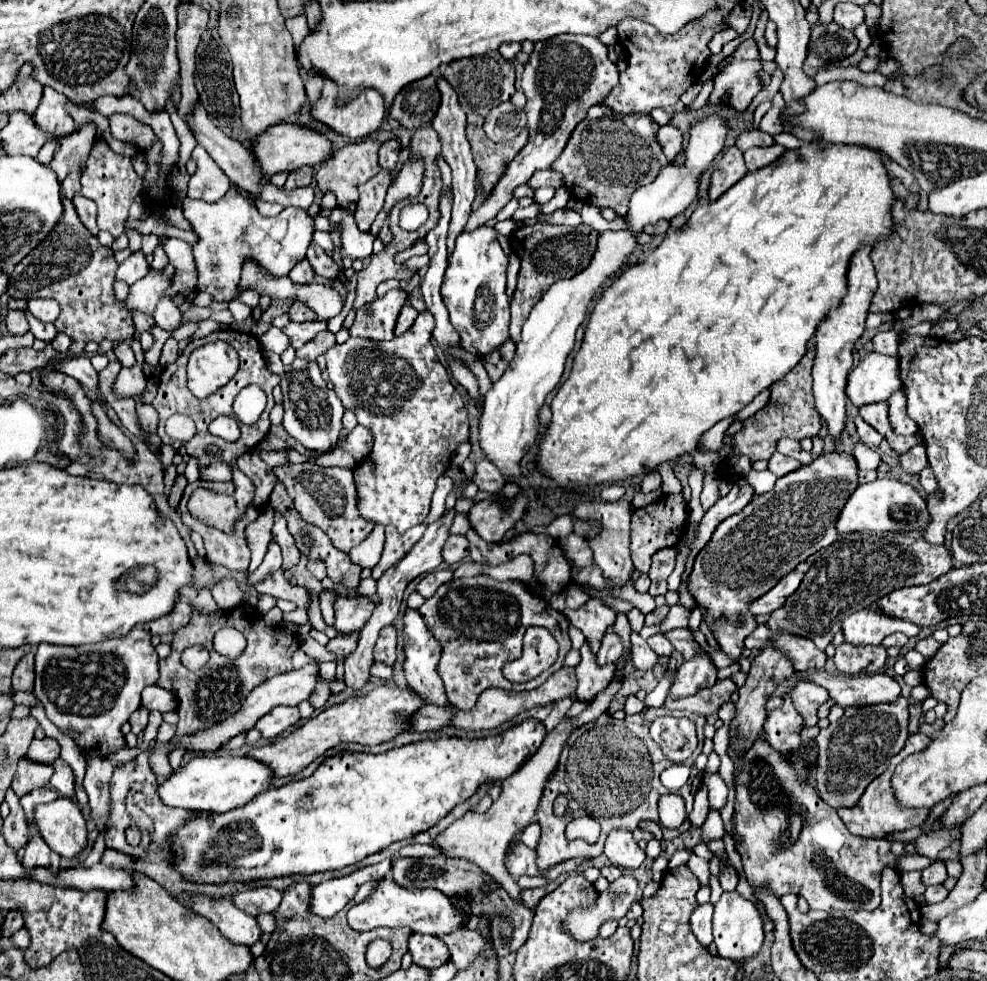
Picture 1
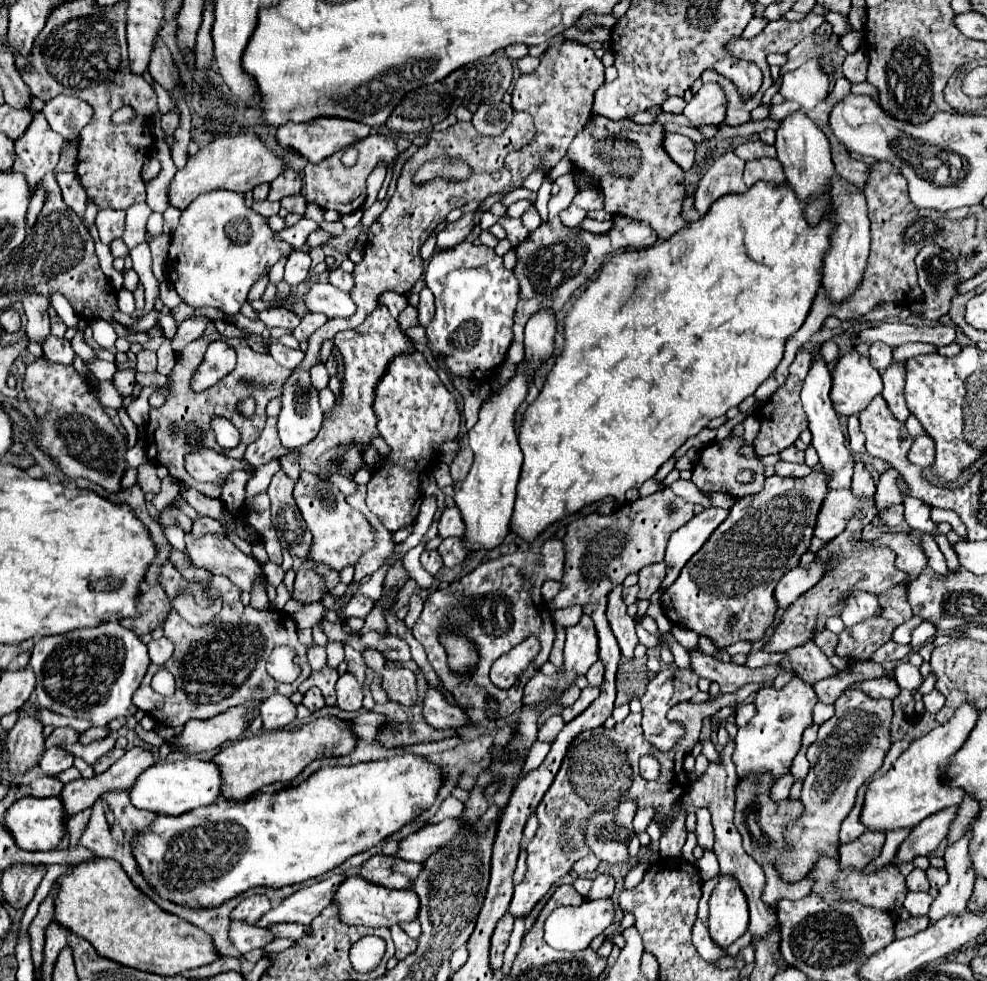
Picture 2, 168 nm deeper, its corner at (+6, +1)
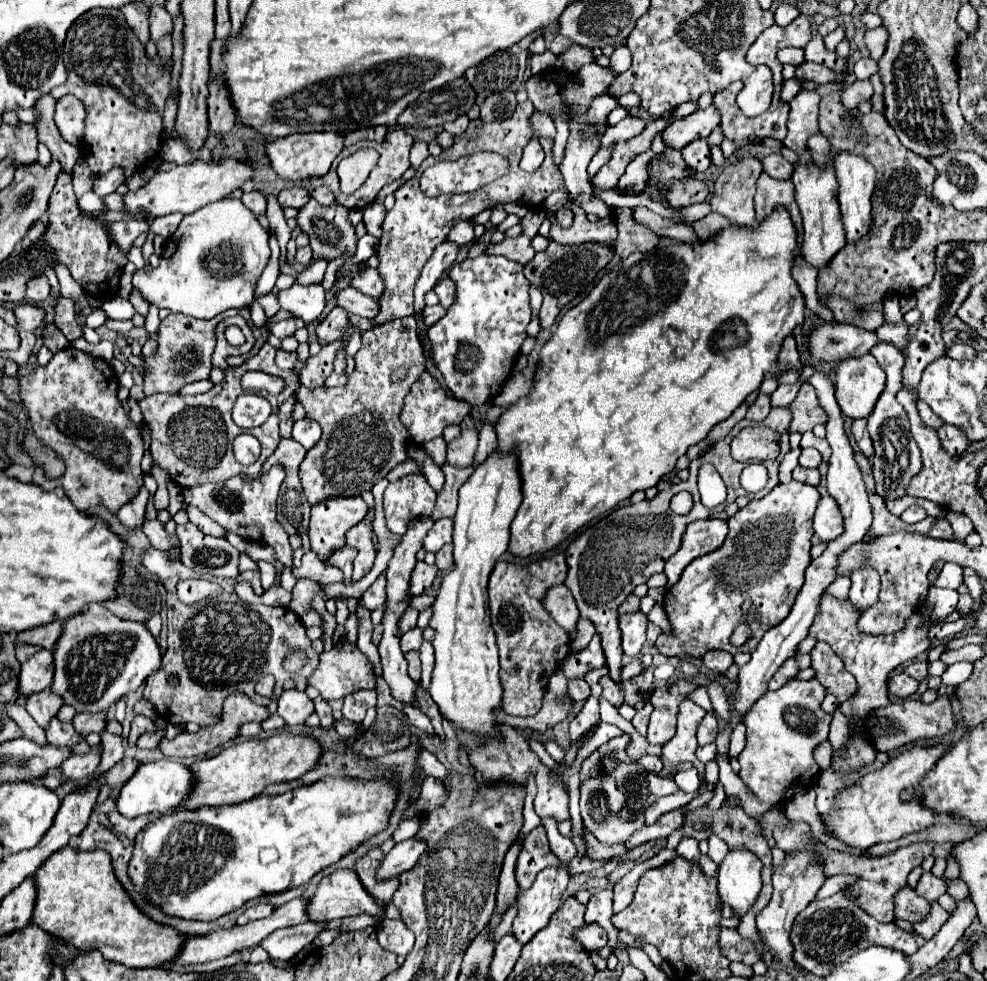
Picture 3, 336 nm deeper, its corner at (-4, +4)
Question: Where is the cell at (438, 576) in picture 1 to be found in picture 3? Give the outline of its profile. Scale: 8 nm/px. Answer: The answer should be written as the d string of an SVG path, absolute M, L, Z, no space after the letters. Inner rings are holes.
M419 626L407 630L407 632L401 636L401 648L405 648L405 652L409 652L409 650L419 650L421 644L423 644L423 634L421 634L421 628L419 628Z

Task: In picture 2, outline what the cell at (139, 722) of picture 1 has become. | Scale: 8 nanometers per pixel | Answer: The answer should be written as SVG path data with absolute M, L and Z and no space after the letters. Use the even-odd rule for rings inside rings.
M121 727L121 731L115 731L113 735L109 735L109 737L103 739L103 741L93 741L91 745L75 743L75 745L67 745L67 747L61 747L61 749L65 749L67 753L71 753L73 757L81 757L85 763L93 765L101 755L105 755L109 749L113 749L115 739L117 739L119 735L125 735L125 733L127 733L127 727Z

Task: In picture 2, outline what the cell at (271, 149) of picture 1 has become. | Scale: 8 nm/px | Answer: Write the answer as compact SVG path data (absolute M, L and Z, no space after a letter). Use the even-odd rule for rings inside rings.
M245 133L237 137L221 137L207 143L203 149L191 155L183 169L177 169L167 189L169 205L183 211L197 195L217 189L245 193L261 183L271 183L281 171L285 171L283 161L273 151L269 151L257 135Z

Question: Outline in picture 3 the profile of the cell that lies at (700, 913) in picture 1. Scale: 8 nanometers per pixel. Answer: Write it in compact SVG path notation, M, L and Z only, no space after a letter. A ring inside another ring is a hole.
M721 928L719 930L719 948L721 954L729 960L729 962L743 962L743 964L755 964L757 958L757 950L753 946L751 940L745 940L739 936L739 932L735 928Z

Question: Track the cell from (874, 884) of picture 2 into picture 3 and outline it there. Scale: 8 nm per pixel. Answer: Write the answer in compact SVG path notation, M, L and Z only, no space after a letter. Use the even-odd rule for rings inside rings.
M911 886L899 888L899 892L893 896L893 902L895 902L895 918L903 918L909 922L917 922L929 912L929 902L917 896L915 888Z

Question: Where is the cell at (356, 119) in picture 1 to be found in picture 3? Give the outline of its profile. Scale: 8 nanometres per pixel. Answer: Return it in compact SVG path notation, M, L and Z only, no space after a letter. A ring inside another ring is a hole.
M309 132L309 134L291 134L285 138L275 138L267 144L267 156L271 160L273 170L289 180L303 180L313 176L323 176L329 172L333 160L343 150L345 132Z

